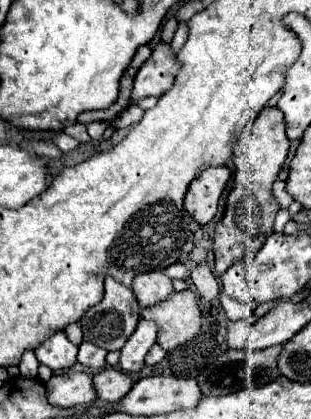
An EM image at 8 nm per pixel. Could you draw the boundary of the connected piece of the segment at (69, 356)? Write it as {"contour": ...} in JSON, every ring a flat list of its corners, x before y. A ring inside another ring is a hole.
{"contour":[[64,332,52,334,48,340,44,340,36,350,36,358,40,364,52,368,52,370,66,370,76,364,78,346,74,346]]}

